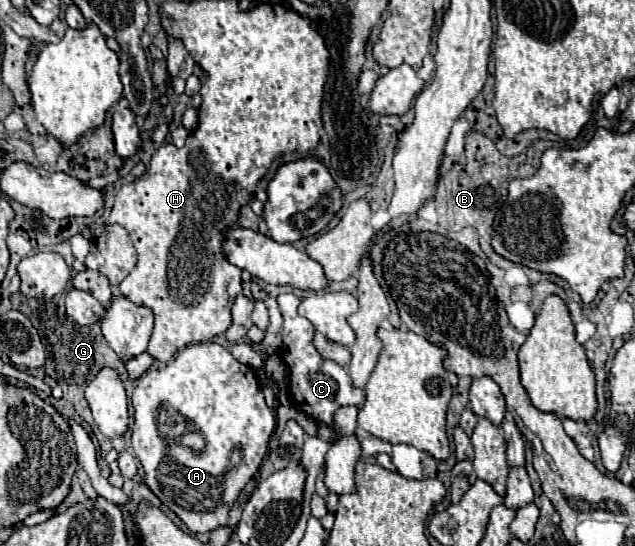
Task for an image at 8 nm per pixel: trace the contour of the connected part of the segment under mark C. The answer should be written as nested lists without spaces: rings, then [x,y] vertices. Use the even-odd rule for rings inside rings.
[[[279,294],[277,302],[279,302],[279,310],[283,314],[283,330],[281,330],[283,344],[279,348],[279,356],[289,366],[291,390],[295,394],[295,400],[297,400],[299,408],[307,416],[313,416],[321,424],[331,424],[333,422],[333,412],[337,412],[337,408],[341,408],[341,406],[361,408],[361,404],[365,404],[365,392],[361,388],[353,386],[353,380],[351,380],[349,372],[343,366],[339,366],[331,360],[325,360],[313,348],[311,340],[313,340],[315,328],[313,328],[313,324],[309,324],[309,320],[305,320],[297,312],[297,306],[301,304],[301,298],[297,298],[293,294]]]

